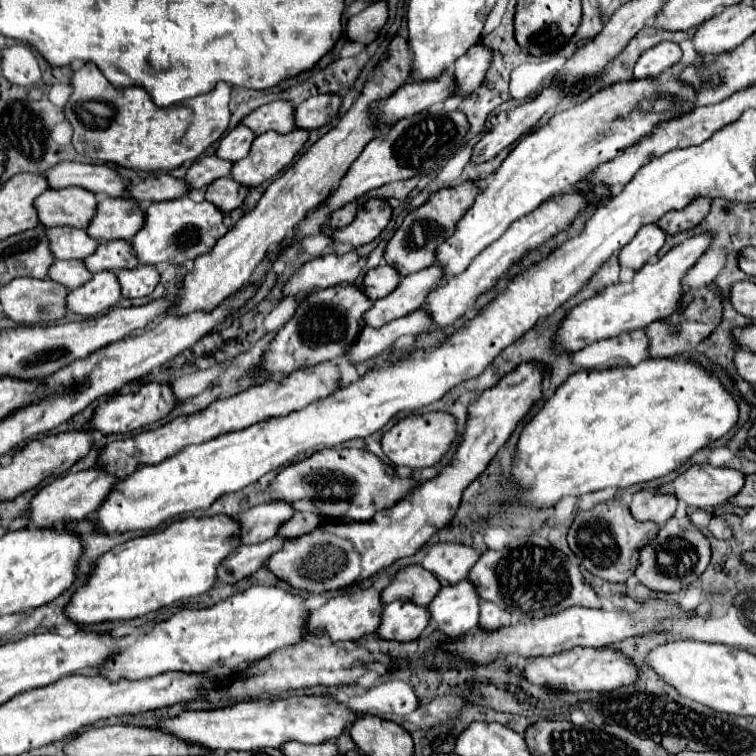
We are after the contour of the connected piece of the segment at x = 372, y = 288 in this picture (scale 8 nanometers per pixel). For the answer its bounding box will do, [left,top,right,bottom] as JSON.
[363,264,399,300]

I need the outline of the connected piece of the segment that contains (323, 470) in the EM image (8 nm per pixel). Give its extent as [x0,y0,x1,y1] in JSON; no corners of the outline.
[271,448,415,520]

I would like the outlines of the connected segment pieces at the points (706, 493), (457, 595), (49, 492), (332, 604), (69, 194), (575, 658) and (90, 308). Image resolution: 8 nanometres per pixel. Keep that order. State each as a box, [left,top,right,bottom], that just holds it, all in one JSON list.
[[653,464,743,508],[427,578,479,638],[25,470,117,528],[305,590,383,642],[35,186,97,228],[509,648,639,692],[67,272,121,314]]

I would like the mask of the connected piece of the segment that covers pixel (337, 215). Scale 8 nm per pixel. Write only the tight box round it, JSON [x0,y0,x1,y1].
[329,200,359,228]

